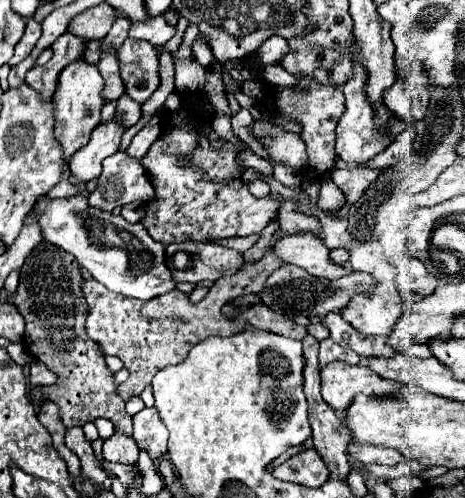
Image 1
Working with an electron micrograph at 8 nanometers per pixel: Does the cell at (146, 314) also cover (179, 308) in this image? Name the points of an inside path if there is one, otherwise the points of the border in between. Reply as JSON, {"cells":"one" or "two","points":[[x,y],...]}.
{"cells":"one","points":[[163,309]]}

